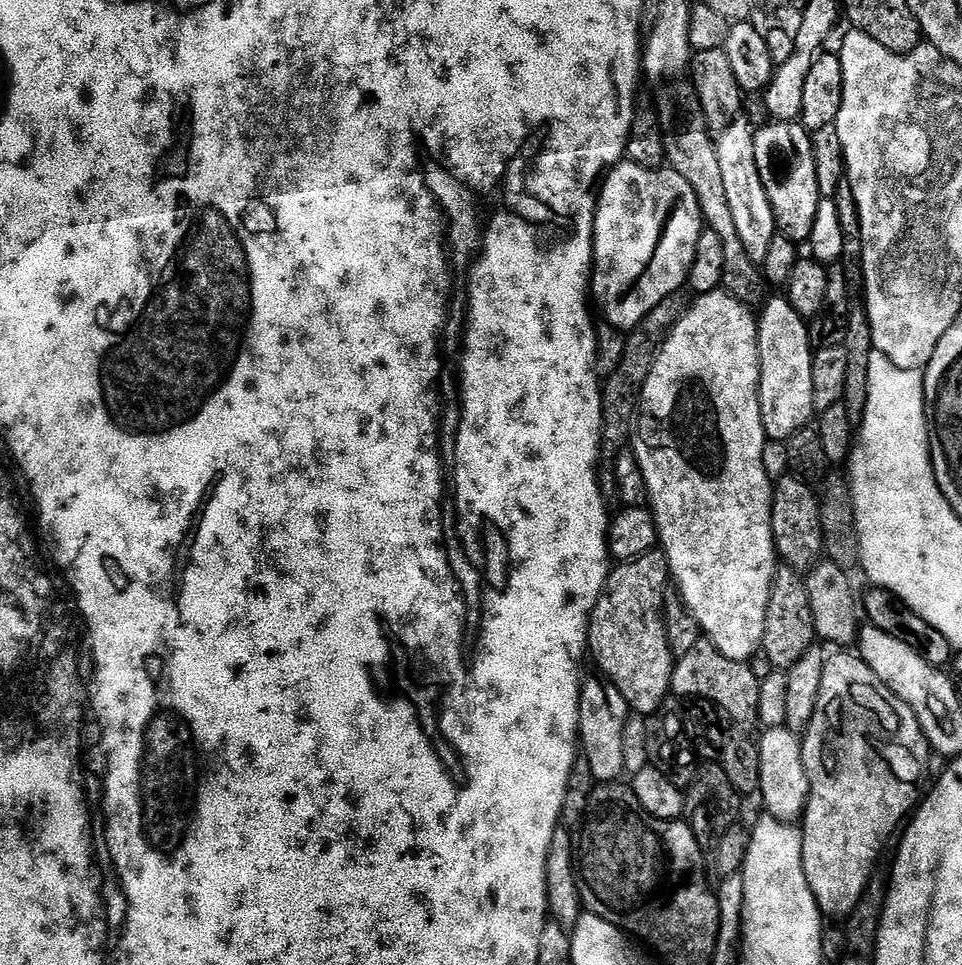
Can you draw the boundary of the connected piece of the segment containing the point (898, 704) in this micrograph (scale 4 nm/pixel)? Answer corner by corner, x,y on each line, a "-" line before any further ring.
832,656
827,657
824,673
822,674
822,690
818,694
818,702
814,710
814,718
808,723
807,732
803,733
802,743
804,745
804,765
808,775
808,807
804,809
802,817
802,831
804,833
804,845
802,846
802,858
806,870
806,882
810,882
810,890
818,902
821,913
825,917
841,916
847,918
858,906
858,902
867,892
870,881
873,879
872,871
876,868
876,859
880,851
888,844
892,835
897,835
898,829
913,815
914,809
922,799
920,787
924,779
929,779
928,761
930,759
930,745
923,730
920,729
918,718
914,710
906,702
898,699
882,681
875,676
870,666
859,656

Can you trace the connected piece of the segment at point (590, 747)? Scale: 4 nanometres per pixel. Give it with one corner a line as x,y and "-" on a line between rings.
596,676
590,677
589,680
587,677
580,686
578,744
582,749
582,758
590,766
593,781
610,784
619,781
626,772
623,760
623,730
630,709
622,694
607,678

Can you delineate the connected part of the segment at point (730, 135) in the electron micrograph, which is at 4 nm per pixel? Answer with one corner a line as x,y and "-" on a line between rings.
744,118
737,119
719,135
716,153
738,236
752,262
762,264
777,231
773,208
769,204
769,199
766,198
764,180
757,168
757,159
754,158
754,136
753,125
750,126

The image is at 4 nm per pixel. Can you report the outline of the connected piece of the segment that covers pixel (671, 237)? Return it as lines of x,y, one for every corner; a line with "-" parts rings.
621,162
603,177
598,188
596,221
592,239
590,296
600,312
616,328
631,330
647,317
658,302
677,295
685,287
695,260
702,231
702,217
694,189
670,166
657,169
643,163

